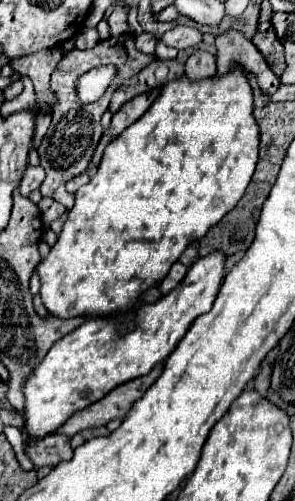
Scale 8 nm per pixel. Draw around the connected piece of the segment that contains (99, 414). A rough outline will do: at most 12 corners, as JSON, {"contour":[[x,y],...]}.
{"contour":[[162,365],[118,385],[92,407],[76,411],[56,433],[82,429],[122,419],[156,381]]}

